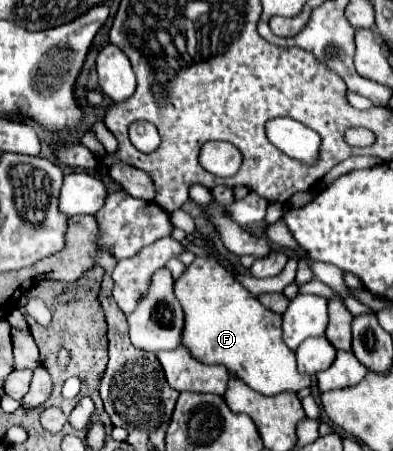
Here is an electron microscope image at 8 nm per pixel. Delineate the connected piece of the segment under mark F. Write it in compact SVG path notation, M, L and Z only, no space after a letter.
M196 258L184 274L176 280L176 298L184 308L184 346L198 356L198 360L216 362L228 368L230 374L242 378L252 390L262 394L278 394L278 392L298 392L310 386L310 374L302 374L296 370L296 354L282 340L282 316L264 308L254 294L250 294L222 264L214 258Z

